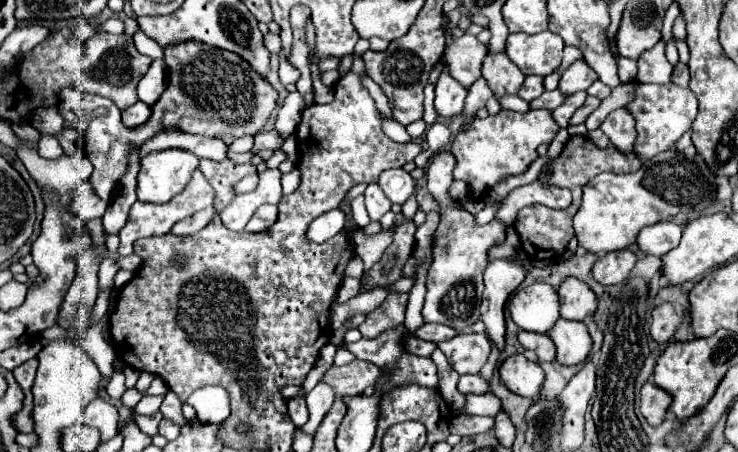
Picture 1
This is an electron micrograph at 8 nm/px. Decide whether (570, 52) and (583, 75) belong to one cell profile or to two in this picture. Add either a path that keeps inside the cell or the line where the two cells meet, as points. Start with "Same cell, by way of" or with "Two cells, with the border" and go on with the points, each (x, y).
Two cells, with the border (560, 73), (562, 71), (565, 71), (569, 66), (571, 66), (571, 64), (577, 62), (577, 60), (584, 59)

